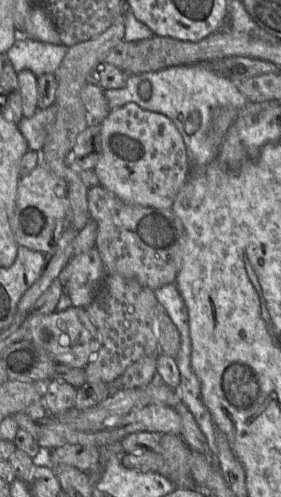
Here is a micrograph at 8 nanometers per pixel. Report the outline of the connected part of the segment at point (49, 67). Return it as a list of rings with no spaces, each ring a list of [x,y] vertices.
[[[20,36],[6,55],[17,73],[28,69],[40,76],[45,73],[56,74],[68,49],[64,44],[56,45]]]

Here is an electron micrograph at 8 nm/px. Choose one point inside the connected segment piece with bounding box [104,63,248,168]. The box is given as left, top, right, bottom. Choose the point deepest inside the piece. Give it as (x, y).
(187, 94)

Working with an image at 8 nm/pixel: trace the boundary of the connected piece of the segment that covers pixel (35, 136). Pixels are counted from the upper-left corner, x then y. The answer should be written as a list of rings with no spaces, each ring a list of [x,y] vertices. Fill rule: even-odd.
[[[54,104],[44,110],[37,109],[30,118],[23,117],[21,119],[18,123],[18,128],[27,141],[30,150],[42,151],[56,116],[57,106]]]

